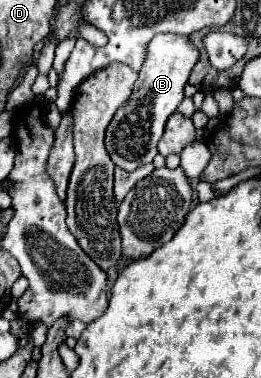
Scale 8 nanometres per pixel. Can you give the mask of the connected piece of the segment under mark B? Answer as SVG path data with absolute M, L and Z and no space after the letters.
M158 34L152 38L152 42L148 44L146 62L134 84L134 92L130 100L114 114L106 130L104 144L112 162L118 168L134 172L138 166L150 164L154 160L154 156L158 154L156 144L164 134L166 120L180 106L184 98L184 86L196 60L198 60L198 50L188 42L188 36Z

